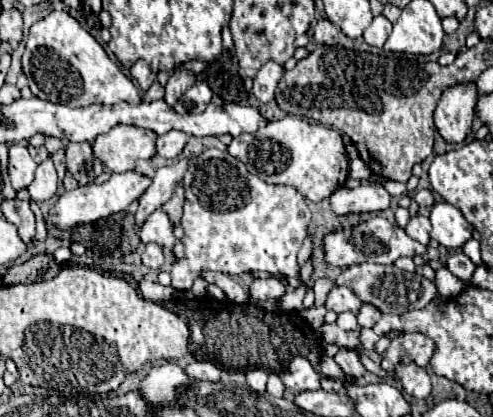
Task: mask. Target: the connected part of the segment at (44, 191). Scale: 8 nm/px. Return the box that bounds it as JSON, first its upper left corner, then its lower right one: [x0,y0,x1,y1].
[29,159,57,201]

